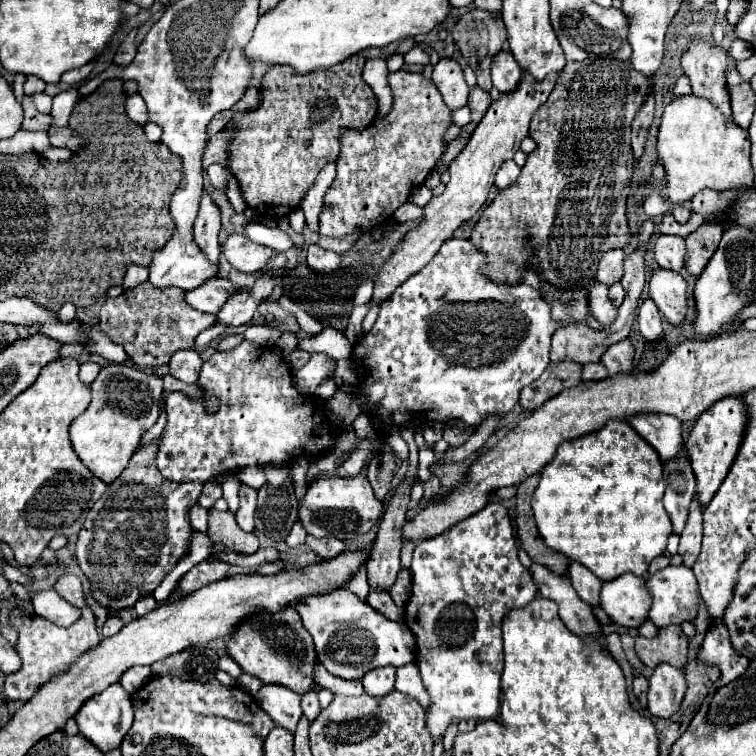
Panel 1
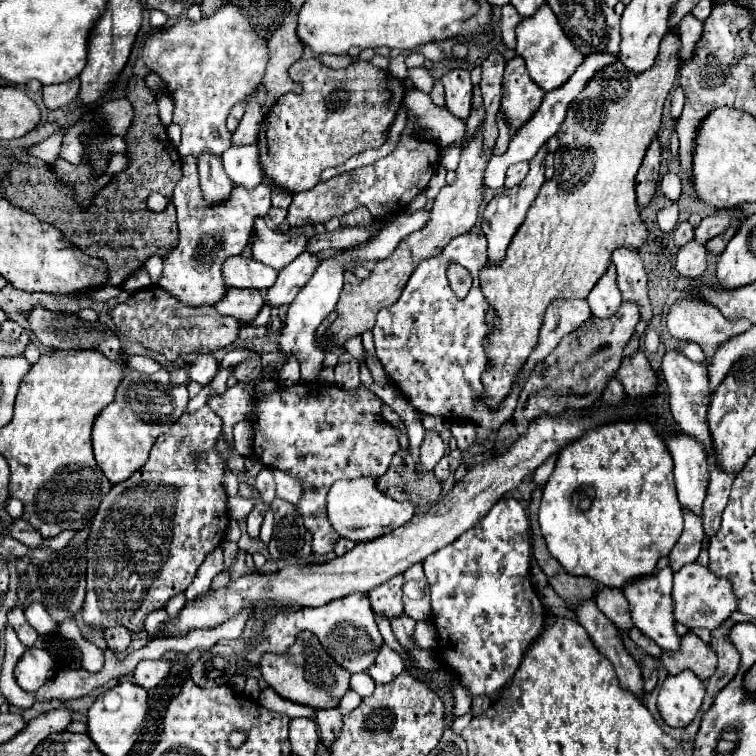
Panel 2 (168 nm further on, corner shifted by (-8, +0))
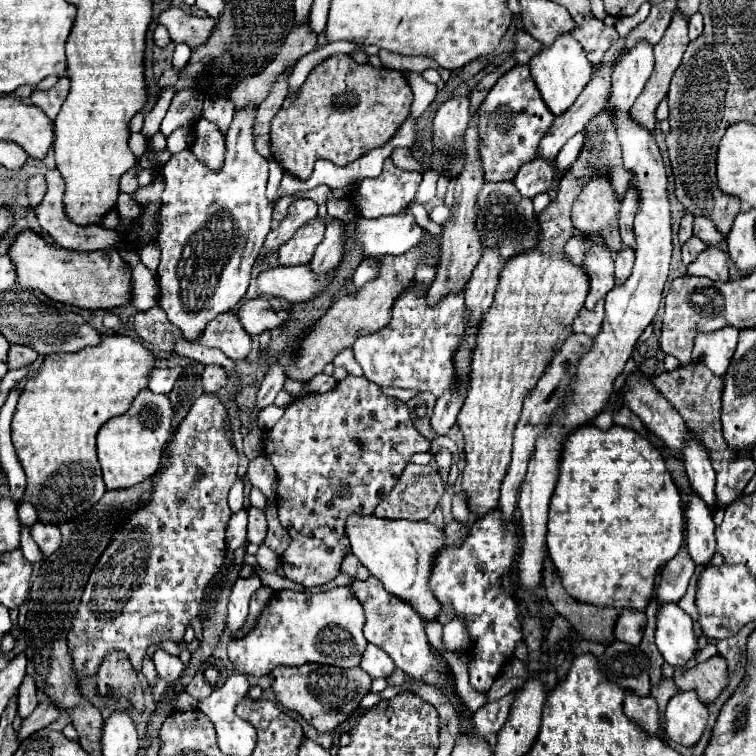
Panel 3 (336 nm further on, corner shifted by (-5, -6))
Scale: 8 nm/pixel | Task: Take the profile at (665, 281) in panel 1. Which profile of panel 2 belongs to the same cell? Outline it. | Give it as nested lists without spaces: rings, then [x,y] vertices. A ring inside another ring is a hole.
[[[692,292],[690,294],[682,294],[682,300],[676,302],[668,314],[668,332],[676,338],[676,340],[690,340],[690,342],[698,342],[702,352],[704,352],[704,366],[708,366],[708,362],[712,362],[712,354],[730,338],[744,334],[746,330],[750,330],[752,322],[748,320],[726,320],[720,310],[712,308],[706,302],[700,302]]]

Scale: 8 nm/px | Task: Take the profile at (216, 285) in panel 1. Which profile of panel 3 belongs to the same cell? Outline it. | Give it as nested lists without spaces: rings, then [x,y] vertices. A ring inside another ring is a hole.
[[[253,298],[253,300],[245,300],[243,306],[237,310],[237,318],[241,322],[241,326],[245,328],[247,334],[255,336],[261,334],[265,330],[273,330],[277,326],[281,326],[289,314],[283,310],[273,310],[269,300],[265,298]]]

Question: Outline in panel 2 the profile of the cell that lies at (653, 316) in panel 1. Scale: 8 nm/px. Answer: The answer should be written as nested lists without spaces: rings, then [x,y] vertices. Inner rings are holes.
[[[668,350],[666,356],[664,356],[664,362],[662,362],[662,372],[664,372],[664,378],[668,382],[670,406],[672,406],[674,420],[678,422],[678,426],[684,434],[700,440],[700,444],[706,450],[706,456],[710,456],[714,452],[714,448],[712,448],[712,434],[710,434],[710,428],[708,428],[706,414],[708,414],[712,390],[708,390],[708,370],[706,370],[706,366],[684,358],[676,350]]]

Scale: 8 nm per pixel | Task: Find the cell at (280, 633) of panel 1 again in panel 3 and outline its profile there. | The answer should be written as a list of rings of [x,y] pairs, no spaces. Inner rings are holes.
[[[309,662],[303,666],[277,666],[269,678],[277,700],[285,708],[299,712],[319,732],[333,732],[333,728],[339,728],[339,724],[353,714],[359,700],[369,692],[371,686],[369,674],[361,672],[361,668],[341,670]]]

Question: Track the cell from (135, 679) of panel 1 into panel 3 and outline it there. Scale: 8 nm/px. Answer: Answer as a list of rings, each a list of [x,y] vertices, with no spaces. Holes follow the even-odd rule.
[[[159,648],[153,656],[153,662],[155,662],[155,668],[157,668],[157,676],[161,680],[177,680],[179,674],[183,672],[183,662],[179,660],[179,656],[173,656],[169,652],[165,652],[163,648]]]

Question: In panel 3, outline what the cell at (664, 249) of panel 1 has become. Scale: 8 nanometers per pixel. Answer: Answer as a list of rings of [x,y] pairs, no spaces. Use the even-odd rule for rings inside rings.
[[[717,246],[705,248],[695,262],[687,266],[689,276],[707,276],[711,280],[727,280],[729,268],[727,268],[727,254],[721,252]]]

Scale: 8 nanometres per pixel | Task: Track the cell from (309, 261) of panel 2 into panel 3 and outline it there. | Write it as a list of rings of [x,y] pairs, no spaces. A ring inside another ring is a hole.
[[[329,220],[327,222],[327,230],[325,230],[325,238],[323,242],[315,248],[313,258],[309,260],[311,270],[321,276],[333,268],[337,268],[337,264],[341,262],[341,256],[345,252],[345,236],[341,230],[343,222],[341,220]]]

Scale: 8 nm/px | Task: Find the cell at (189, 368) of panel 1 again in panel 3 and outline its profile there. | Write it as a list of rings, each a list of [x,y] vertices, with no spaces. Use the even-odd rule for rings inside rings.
[[[205,366],[201,380],[203,380],[203,390],[207,394],[213,394],[227,384],[227,374],[221,366]]]

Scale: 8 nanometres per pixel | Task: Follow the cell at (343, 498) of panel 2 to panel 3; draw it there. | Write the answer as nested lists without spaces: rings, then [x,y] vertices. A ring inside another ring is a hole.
[[[349,514],[345,526],[351,552],[361,560],[361,564],[383,582],[383,586],[395,594],[397,598],[409,602],[421,618],[437,618],[441,614],[441,606],[437,604],[433,592],[429,592],[427,578],[429,578],[429,564],[433,552],[445,546],[443,530],[429,522],[411,522],[411,520],[385,520],[365,516],[365,514]]]

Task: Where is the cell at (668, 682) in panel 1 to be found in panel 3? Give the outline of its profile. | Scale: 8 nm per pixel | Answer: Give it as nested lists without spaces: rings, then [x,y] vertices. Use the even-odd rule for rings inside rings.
[[[677,692],[665,708],[665,732],[669,740],[693,746],[707,724],[707,706],[697,698],[697,692]]]

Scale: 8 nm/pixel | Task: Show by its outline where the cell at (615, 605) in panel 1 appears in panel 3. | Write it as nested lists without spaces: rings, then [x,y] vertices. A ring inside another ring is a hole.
[[[659,604],[655,616],[655,644],[665,662],[683,666],[697,650],[693,620],[677,604]]]

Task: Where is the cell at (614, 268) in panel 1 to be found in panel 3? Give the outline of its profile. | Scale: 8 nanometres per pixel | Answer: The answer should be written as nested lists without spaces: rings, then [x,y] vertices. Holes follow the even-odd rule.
[[[625,248],[617,254],[617,258],[615,258],[615,284],[617,286],[625,284],[625,280],[631,276],[633,260],[635,260],[635,252],[631,248]]]

